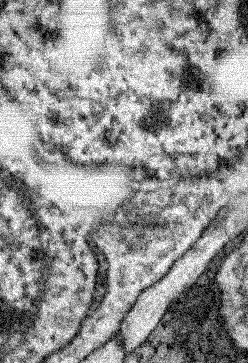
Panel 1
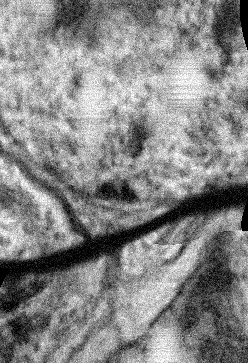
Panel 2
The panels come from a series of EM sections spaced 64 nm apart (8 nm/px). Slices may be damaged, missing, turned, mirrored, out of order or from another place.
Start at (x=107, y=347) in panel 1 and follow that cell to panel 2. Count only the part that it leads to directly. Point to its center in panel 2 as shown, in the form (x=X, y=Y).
(x=84, y=362)

